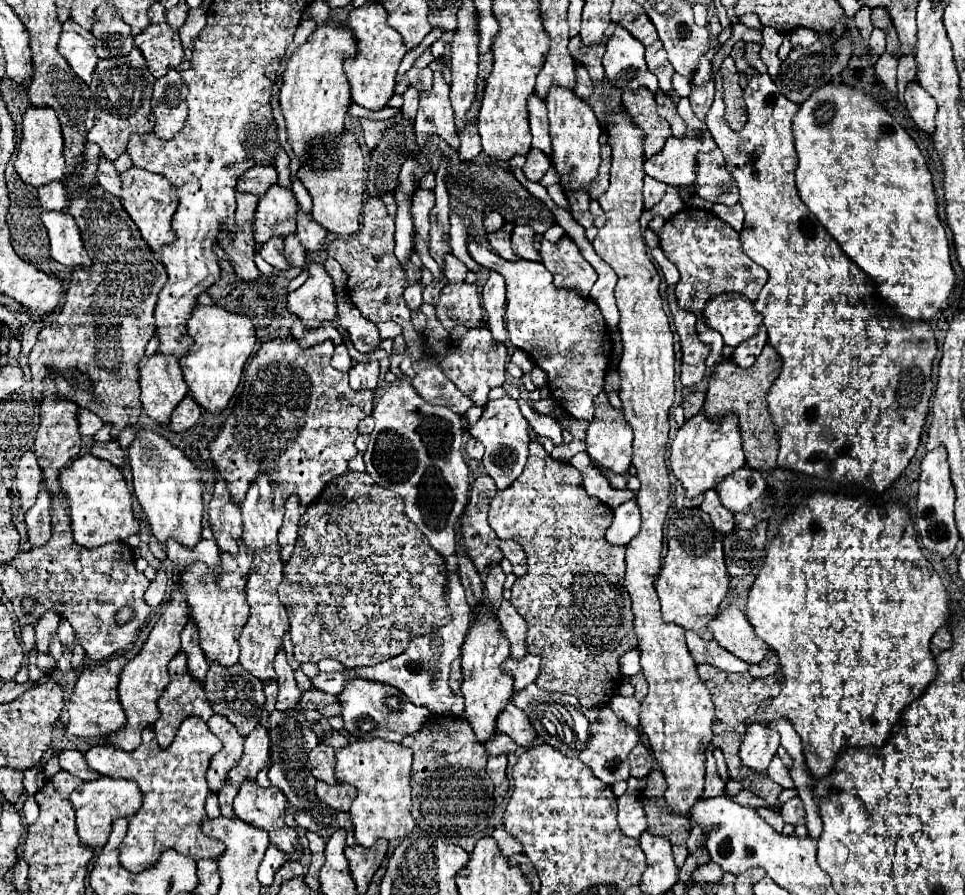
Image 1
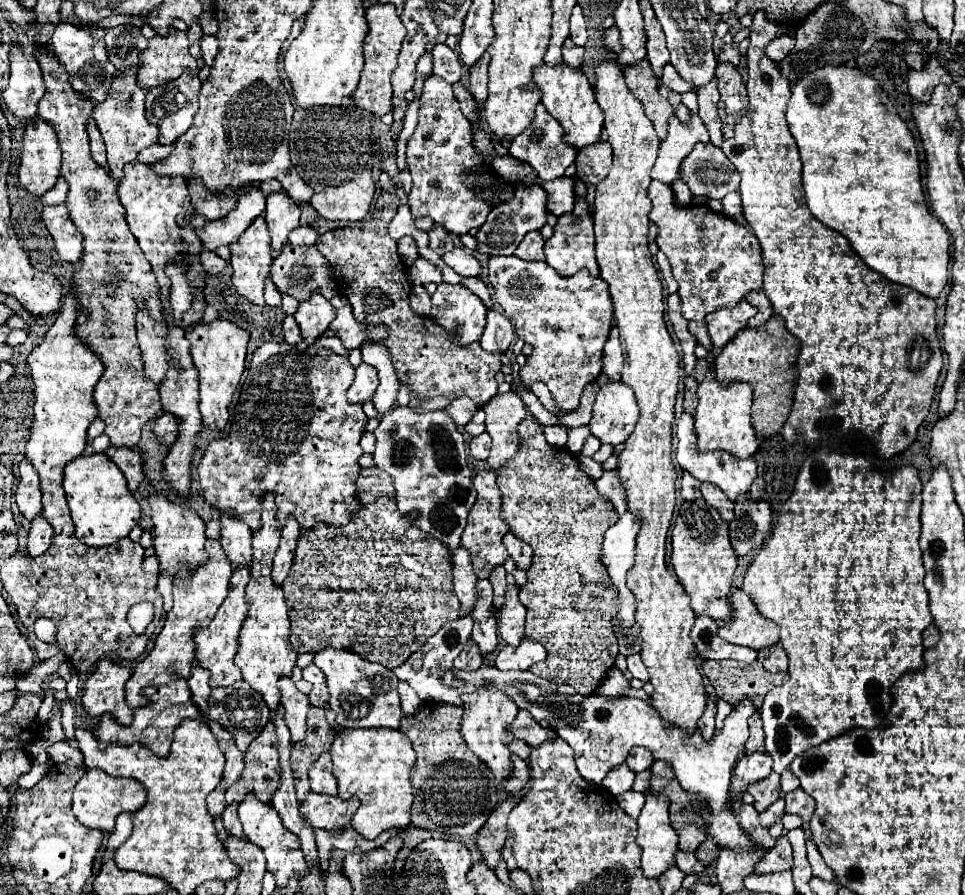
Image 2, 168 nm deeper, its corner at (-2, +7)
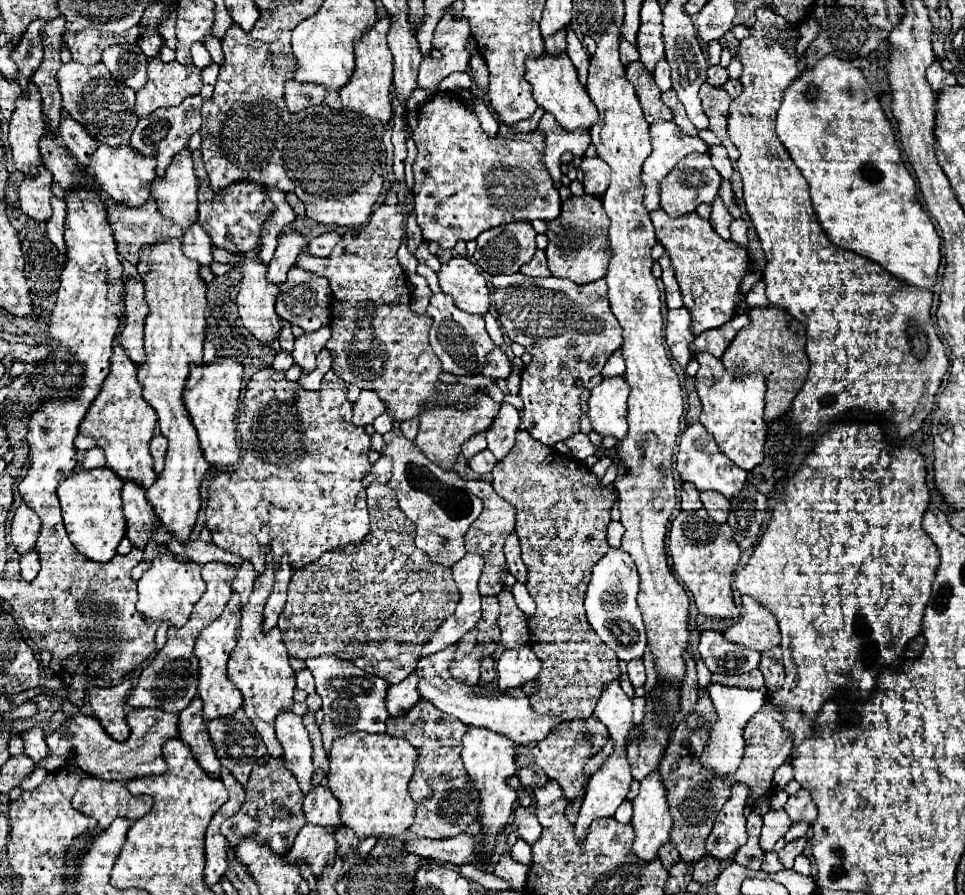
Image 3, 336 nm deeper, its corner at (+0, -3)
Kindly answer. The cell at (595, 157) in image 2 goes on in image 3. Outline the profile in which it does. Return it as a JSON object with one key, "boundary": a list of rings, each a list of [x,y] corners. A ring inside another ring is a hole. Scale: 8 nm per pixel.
{"boundary":[[[582,159],[580,169],[584,171],[584,191],[588,195],[598,197],[598,193],[604,193],[610,185],[610,167],[600,159]]]}

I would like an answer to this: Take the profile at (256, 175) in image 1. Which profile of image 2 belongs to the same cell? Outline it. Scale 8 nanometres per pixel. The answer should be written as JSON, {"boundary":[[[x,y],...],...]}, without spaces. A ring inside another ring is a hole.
{"boundary":[[[252,185],[250,189],[242,189],[236,207],[224,219],[212,221],[204,229],[202,239],[204,243],[208,243],[208,249],[216,251],[220,245],[234,243],[244,233],[248,223],[252,223],[256,215],[264,213],[264,205],[266,205],[266,197],[258,185]]]}

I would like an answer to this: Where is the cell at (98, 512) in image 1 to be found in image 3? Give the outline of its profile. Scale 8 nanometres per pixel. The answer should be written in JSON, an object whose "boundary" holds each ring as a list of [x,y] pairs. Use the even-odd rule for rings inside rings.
{"boundary":[[[80,469],[58,485],[58,499],[62,507],[62,519],[70,541],[90,561],[106,563],[116,555],[118,543],[126,535],[126,519],[122,513],[122,487],[124,481],[110,473],[110,469]]]}

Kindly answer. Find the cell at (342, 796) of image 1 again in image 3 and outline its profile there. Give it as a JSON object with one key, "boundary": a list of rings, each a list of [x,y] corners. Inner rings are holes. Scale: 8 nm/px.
{"boundary":[[[304,825],[298,833],[290,853],[286,855],[286,861],[292,865],[306,863],[312,869],[312,875],[318,879],[326,865],[334,863],[338,845],[334,839],[334,833],[326,833],[318,829],[318,825]]]}

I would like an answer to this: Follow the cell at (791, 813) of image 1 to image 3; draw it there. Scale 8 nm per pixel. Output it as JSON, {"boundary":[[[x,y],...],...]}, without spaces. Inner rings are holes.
{"boundary":[[[800,789],[798,793],[790,795],[784,805],[784,811],[788,813],[788,817],[792,821],[812,823],[816,819],[816,805],[814,805],[810,793],[806,793],[806,789]]]}

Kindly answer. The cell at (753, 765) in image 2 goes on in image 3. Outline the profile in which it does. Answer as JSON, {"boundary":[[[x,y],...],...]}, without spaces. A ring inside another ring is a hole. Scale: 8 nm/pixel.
{"boundary":[[[736,789],[714,821],[714,829],[706,841],[706,849],[712,857],[718,857],[718,861],[732,859],[748,839],[744,807],[746,793]]]}

